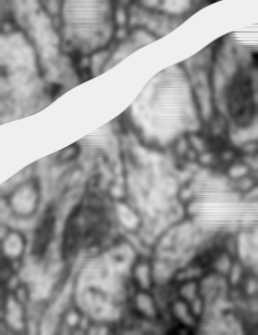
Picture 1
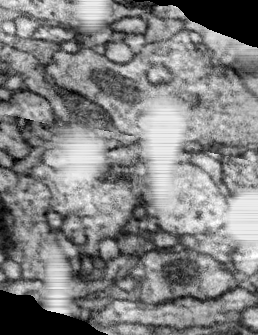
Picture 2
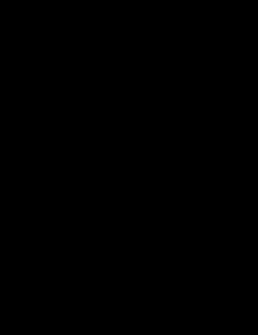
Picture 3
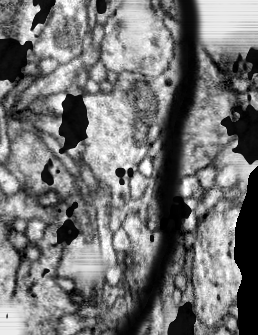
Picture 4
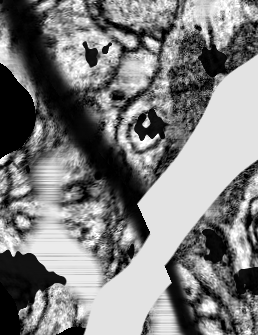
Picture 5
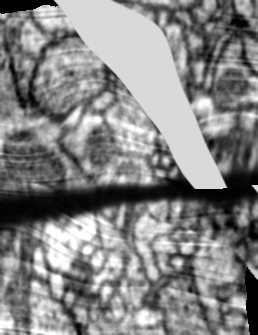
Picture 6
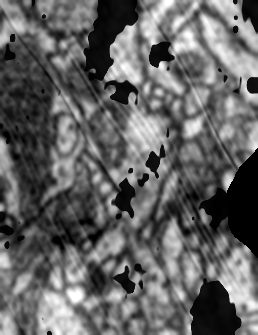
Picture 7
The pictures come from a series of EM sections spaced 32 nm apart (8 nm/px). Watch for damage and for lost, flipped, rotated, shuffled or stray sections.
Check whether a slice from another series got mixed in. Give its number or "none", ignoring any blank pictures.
none

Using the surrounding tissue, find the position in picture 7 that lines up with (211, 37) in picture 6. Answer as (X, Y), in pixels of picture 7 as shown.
(165, 13)

